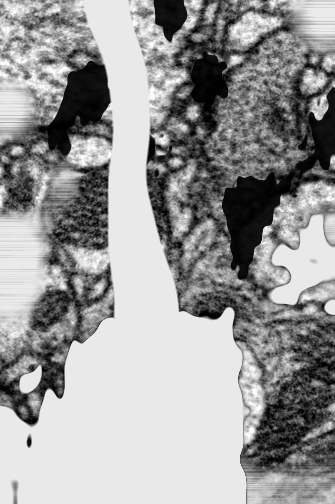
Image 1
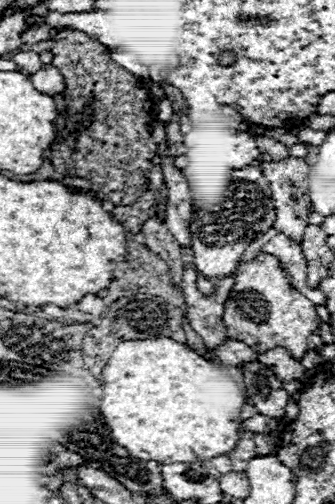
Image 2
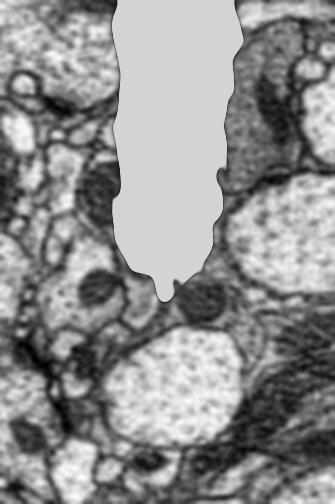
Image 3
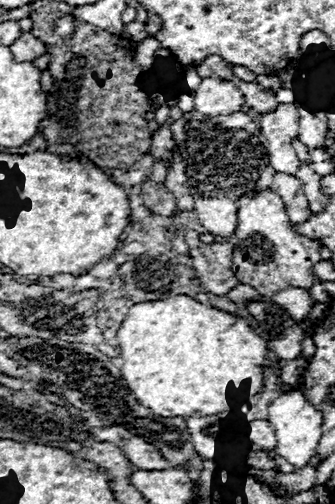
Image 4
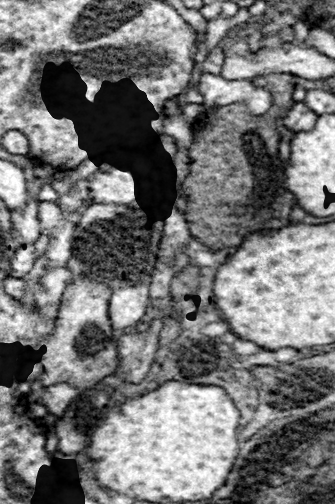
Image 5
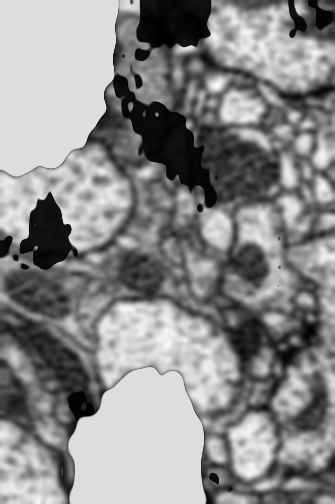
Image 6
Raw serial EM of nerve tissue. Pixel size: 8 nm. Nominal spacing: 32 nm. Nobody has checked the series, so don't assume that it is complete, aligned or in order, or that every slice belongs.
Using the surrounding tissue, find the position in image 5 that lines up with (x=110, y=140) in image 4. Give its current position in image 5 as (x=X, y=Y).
(x=226, y=220)

